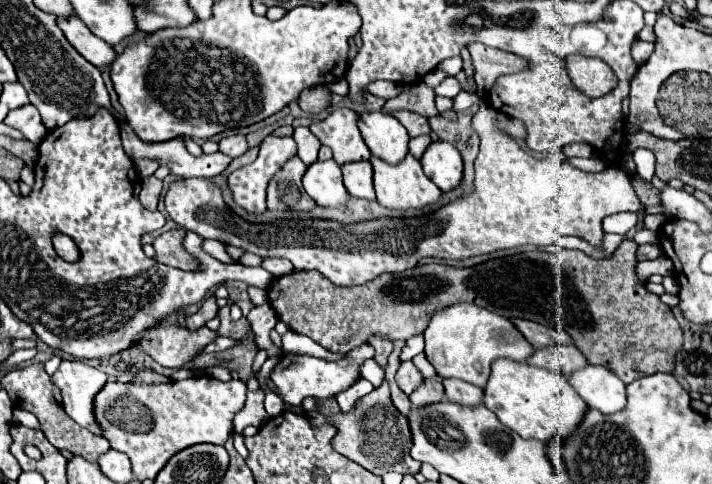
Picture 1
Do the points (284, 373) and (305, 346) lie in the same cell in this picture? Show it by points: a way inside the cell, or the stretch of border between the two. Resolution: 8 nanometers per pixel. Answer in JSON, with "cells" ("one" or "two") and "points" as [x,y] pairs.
{"cells":"two","points":[[282,353],[306,354],[315,358],[321,358],[321,360],[328,360],[329,362],[343,360],[343,358],[347,357],[347,353]]}

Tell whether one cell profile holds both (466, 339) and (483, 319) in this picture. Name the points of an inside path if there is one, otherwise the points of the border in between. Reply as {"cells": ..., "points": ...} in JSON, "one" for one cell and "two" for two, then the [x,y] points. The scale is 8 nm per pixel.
{"cells":"one","points":[[471,324]]}

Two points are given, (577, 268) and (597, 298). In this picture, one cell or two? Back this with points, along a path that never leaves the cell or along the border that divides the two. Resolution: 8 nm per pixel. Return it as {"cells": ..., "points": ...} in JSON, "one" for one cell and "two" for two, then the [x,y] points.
{"cells":"one","points":[[581,285]]}

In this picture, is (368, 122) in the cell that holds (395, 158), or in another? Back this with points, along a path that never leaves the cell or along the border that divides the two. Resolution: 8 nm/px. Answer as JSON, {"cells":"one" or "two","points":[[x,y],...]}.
{"cells":"one","points":[[380,134]]}

